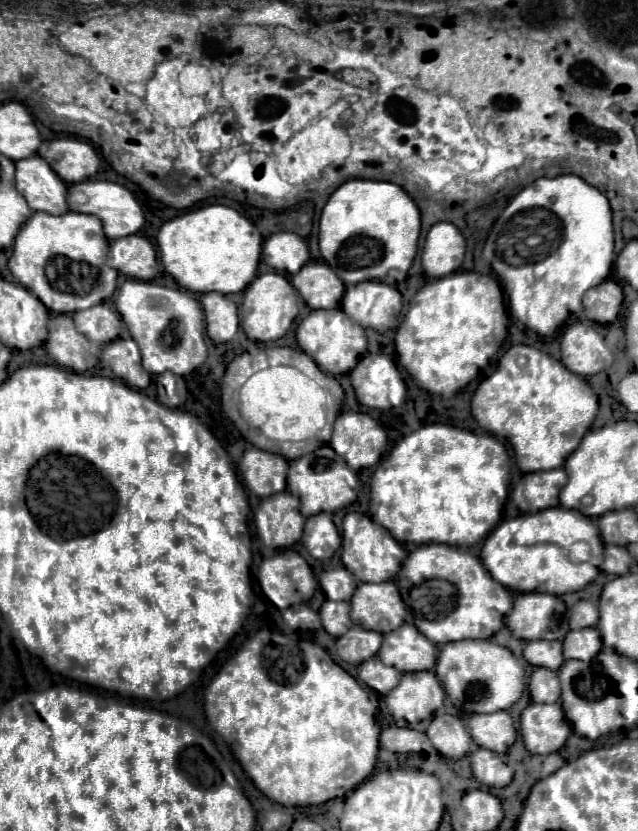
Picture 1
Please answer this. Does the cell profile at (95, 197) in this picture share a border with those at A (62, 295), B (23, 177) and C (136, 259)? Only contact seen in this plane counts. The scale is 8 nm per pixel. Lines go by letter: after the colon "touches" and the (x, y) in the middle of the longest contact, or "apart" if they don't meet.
A: touches (97, 217)
B: touches (66, 198)
C: touches (125, 236)

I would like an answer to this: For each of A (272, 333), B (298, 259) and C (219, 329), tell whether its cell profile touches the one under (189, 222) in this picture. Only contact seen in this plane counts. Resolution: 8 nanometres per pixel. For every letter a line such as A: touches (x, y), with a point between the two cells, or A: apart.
A: touches (250, 283)
B: touches (260, 249)
C: touches (220, 292)

